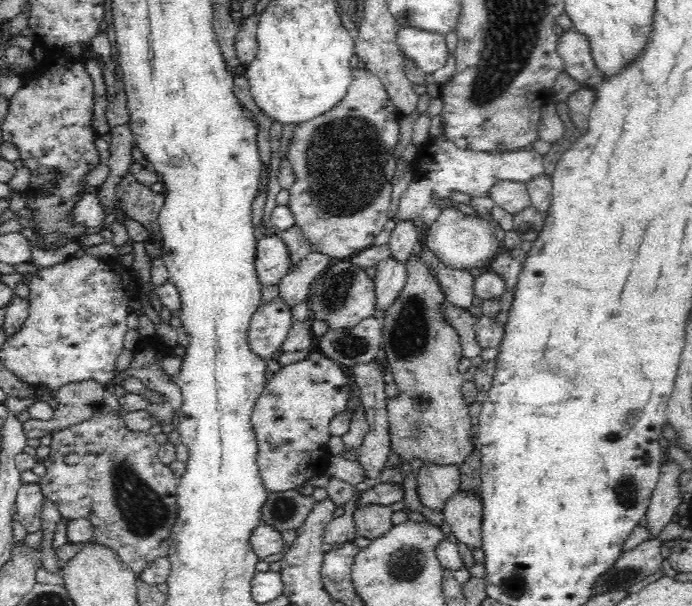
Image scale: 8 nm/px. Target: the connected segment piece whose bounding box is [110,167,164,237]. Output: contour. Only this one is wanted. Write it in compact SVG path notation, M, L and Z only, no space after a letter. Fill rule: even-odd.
M130 167L114 185L114 190L113 203L110 206L114 212L120 212L125 219L137 220L159 237L156 220L164 202L163 193L156 193L138 183Z

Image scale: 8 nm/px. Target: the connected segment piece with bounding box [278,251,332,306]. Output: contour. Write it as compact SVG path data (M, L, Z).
M310 251L309 253L302 256L302 260L294 262L294 264L291 263L279 278L280 295L284 295L286 301L292 306L300 301L306 301L315 280L324 274L324 271L332 263L330 257L320 251Z

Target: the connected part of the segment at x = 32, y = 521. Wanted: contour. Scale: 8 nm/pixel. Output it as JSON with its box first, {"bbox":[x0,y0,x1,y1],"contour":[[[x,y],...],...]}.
{"bbox":[14,483,44,537],"contour":[[[37,483],[22,485],[16,494],[14,515],[33,537],[41,530],[40,510],[44,498],[43,491]]]}

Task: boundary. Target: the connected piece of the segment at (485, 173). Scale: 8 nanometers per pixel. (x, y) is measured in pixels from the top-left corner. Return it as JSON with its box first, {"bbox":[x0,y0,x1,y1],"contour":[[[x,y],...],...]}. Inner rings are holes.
{"bbox":[399,133,545,254],"contour":[[[446,133],[429,136],[417,147],[412,161],[412,178],[406,190],[400,194],[399,217],[411,218],[419,222],[419,231],[413,242],[412,254],[421,254],[427,242],[429,228],[442,216],[446,204],[456,194],[468,194],[471,198],[488,198],[496,184],[500,182],[522,182],[528,184],[540,174],[545,174],[542,155],[532,150],[518,152],[478,152],[456,146],[448,140]]]}

